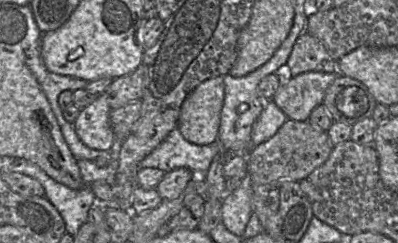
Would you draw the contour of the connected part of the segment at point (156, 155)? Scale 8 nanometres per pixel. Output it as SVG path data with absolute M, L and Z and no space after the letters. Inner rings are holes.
M176 127L140 162L139 169L158 168L164 172L170 172L176 168L185 167L193 172L193 178L204 179L212 160L222 151L219 141L209 145L188 142Z

